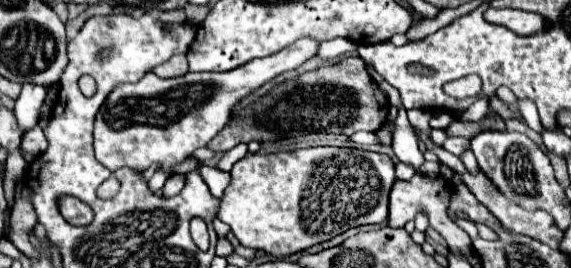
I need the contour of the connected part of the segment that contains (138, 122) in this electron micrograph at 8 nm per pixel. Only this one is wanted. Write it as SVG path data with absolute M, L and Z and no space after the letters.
M300 39L294 45L258 61L248 61L226 73L186 73L174 79L160 79L146 73L138 83L118 85L96 115L94 149L98 161L108 169L130 167L136 171L156 165L158 171L170 171L200 147L206 147L230 121L234 105L246 95L284 71L298 69L318 49L318 41Z

